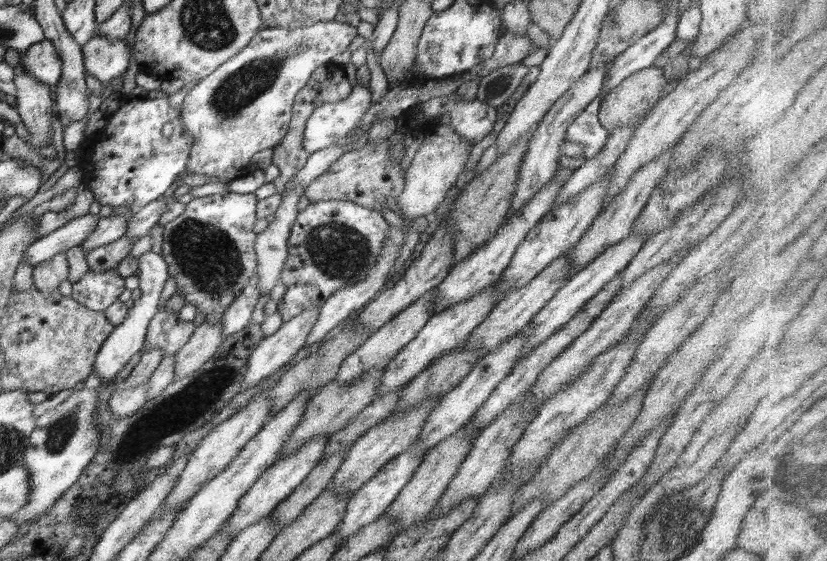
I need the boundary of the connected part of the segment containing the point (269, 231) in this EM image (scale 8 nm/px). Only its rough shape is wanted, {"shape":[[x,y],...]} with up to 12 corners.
{"shape":[[305,188],[283,194],[272,222],[257,234],[260,295],[276,286]]}

